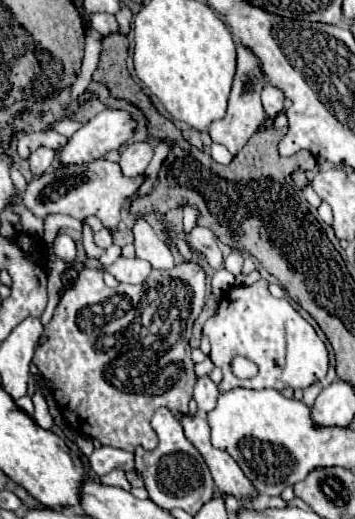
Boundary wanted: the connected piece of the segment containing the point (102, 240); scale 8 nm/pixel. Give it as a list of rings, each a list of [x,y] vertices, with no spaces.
[[[102,228],[98,232],[94,233],[94,243],[103,249],[107,249],[113,244],[111,233],[108,229]]]

